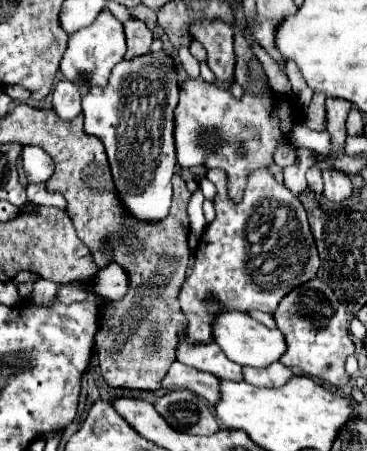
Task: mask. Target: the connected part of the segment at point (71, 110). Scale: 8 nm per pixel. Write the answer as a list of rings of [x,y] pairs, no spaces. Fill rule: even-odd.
[[[60,81],[56,85],[56,91],[54,91],[54,111],[62,117],[62,119],[74,119],[82,113],[82,105],[80,105],[80,89],[76,87],[76,83],[70,83],[70,81]]]

